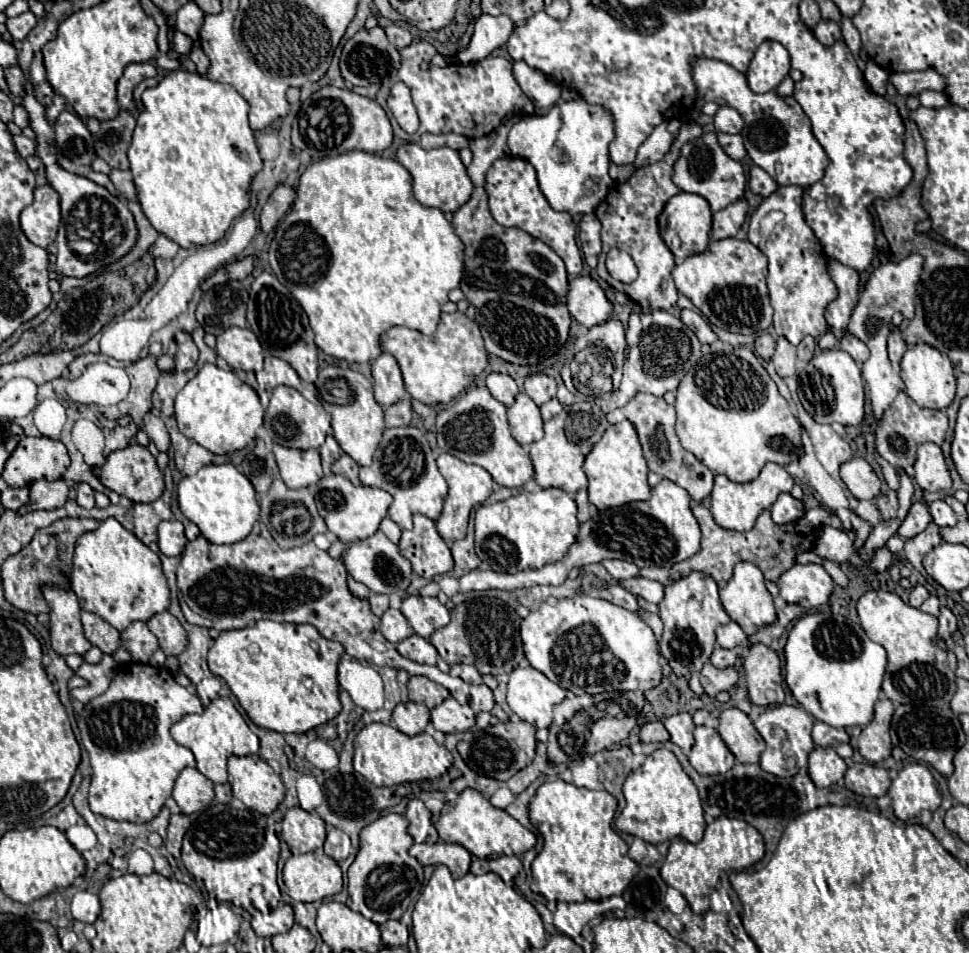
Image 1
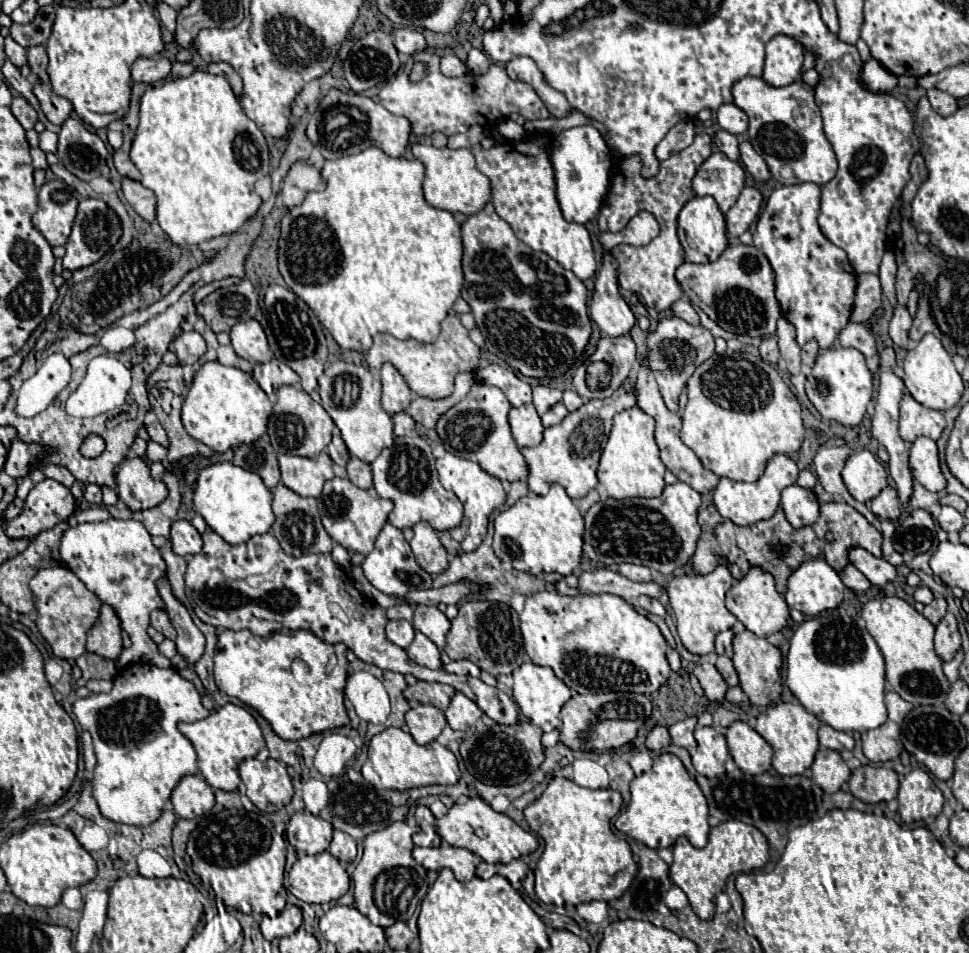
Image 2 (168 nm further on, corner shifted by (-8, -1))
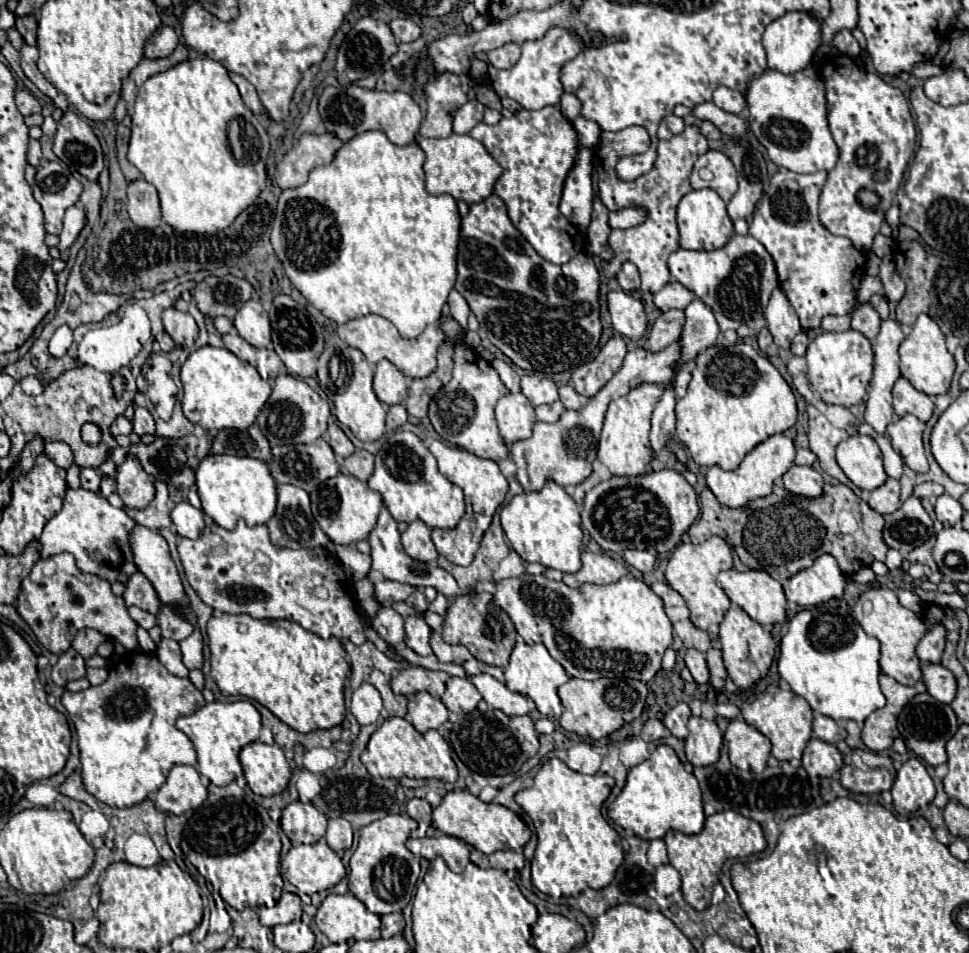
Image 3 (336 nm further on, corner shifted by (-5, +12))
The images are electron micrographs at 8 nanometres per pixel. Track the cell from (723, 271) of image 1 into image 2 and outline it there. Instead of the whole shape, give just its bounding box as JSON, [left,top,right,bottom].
[675,242,781,338]

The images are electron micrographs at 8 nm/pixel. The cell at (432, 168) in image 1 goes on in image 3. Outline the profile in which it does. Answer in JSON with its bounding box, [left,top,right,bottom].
[418,133,502,205]

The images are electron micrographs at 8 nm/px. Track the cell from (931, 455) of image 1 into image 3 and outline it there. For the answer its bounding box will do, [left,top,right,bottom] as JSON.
[886,415,928,473]

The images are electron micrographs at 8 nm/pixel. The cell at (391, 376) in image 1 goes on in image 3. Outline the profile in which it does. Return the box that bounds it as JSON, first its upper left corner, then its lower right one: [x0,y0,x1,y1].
[374,361,408,405]

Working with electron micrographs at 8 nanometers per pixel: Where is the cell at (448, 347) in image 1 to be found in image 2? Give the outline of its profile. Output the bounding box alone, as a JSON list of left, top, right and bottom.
[365,316,481,398]

